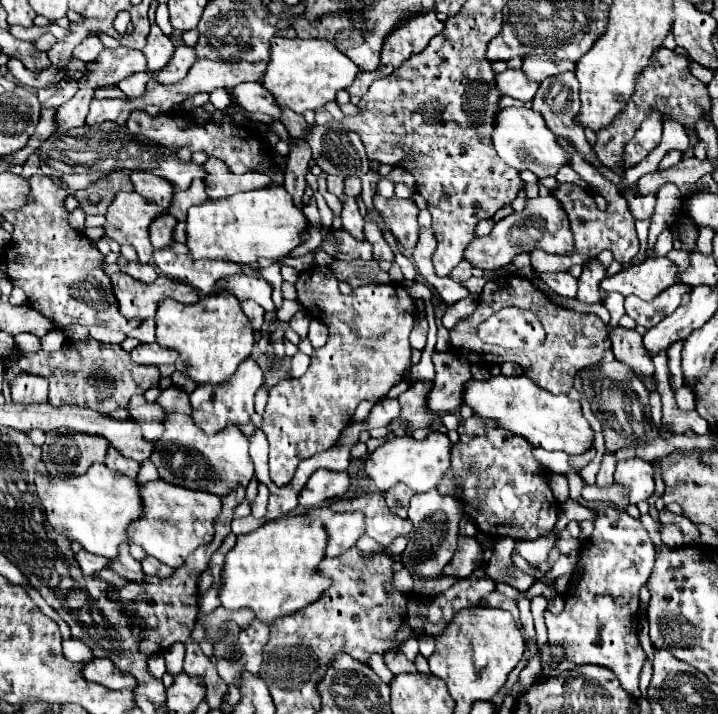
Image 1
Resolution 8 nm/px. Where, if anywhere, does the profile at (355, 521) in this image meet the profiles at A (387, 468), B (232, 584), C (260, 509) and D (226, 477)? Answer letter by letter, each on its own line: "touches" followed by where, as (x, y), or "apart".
A: apart
B: touches (325, 530)
C: apart
D: apart

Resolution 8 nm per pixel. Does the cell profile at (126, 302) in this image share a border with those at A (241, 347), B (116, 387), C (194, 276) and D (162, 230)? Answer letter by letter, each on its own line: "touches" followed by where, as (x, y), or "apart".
A: touches (177, 301)
B: apart
C: touches (182, 281)
D: apart

